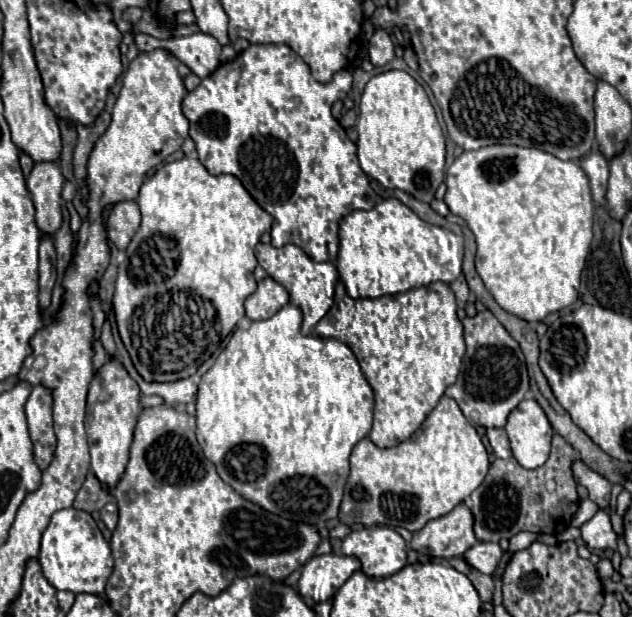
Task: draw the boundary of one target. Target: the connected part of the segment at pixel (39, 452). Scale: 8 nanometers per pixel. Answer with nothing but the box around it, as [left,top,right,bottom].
[26,386,56,470]

